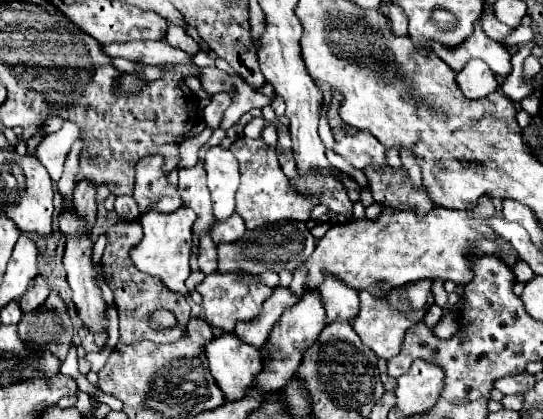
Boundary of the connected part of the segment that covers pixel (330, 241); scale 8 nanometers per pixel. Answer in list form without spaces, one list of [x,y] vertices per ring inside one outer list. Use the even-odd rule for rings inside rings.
[[[483,196],[479,206],[475,210],[471,210],[471,212],[433,208],[419,224],[417,224],[413,212],[397,212],[397,214],[383,212],[379,216],[379,220],[375,220],[375,222],[357,224],[357,220],[353,220],[349,224],[333,226],[317,242],[317,248],[315,248],[313,256],[309,256],[309,260],[305,260],[305,264],[303,264],[307,268],[303,288],[311,290],[311,292],[319,292],[321,280],[327,274],[337,276],[341,282],[345,282],[349,288],[353,288],[357,292],[369,290],[369,292],[373,292],[375,296],[381,296],[381,298],[385,298],[393,288],[401,288],[401,286],[407,286],[407,284],[423,280],[423,278],[429,278],[429,280],[453,280],[457,284],[467,284],[473,278],[473,274],[469,270],[469,258],[463,254],[463,246],[467,246],[469,242],[475,242],[477,252],[483,252],[483,254],[495,254],[495,252],[499,254],[499,246],[495,242],[483,238],[481,234],[477,234],[473,228],[469,228],[465,224],[465,216],[487,222],[489,216],[493,216],[493,214],[495,214],[495,208],[491,206],[491,200],[487,196]]]

